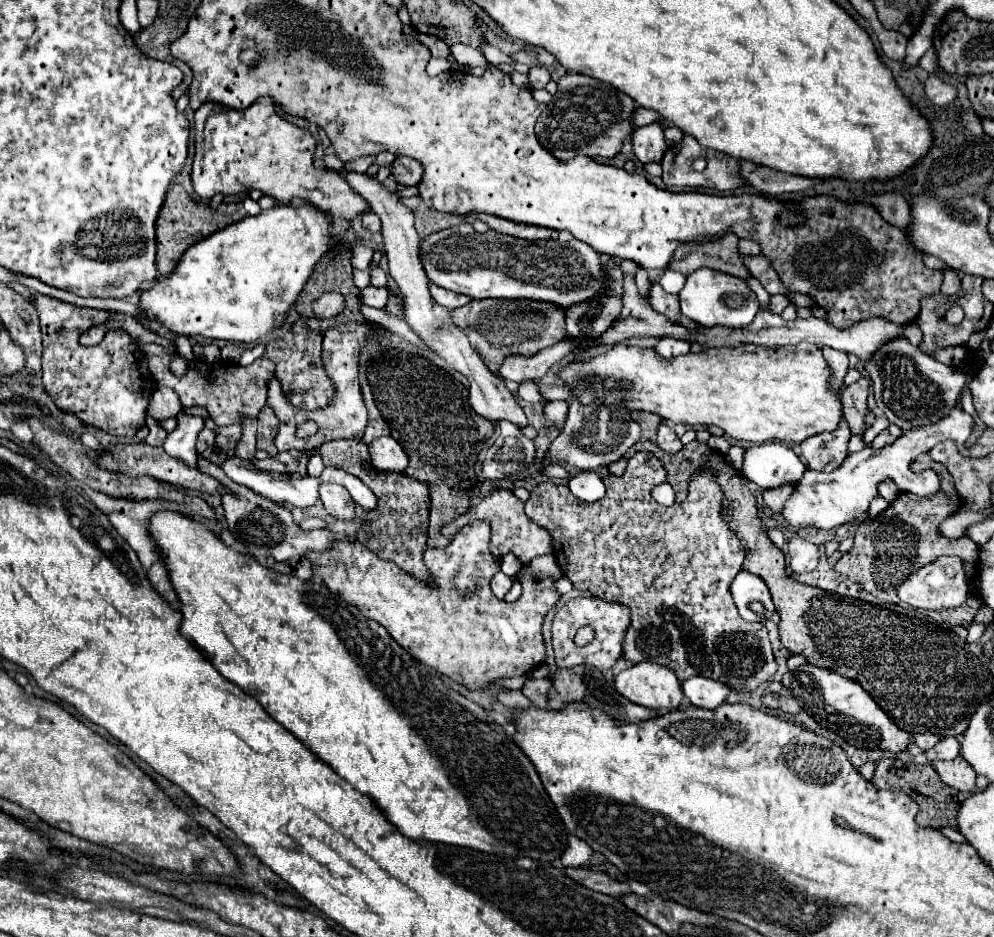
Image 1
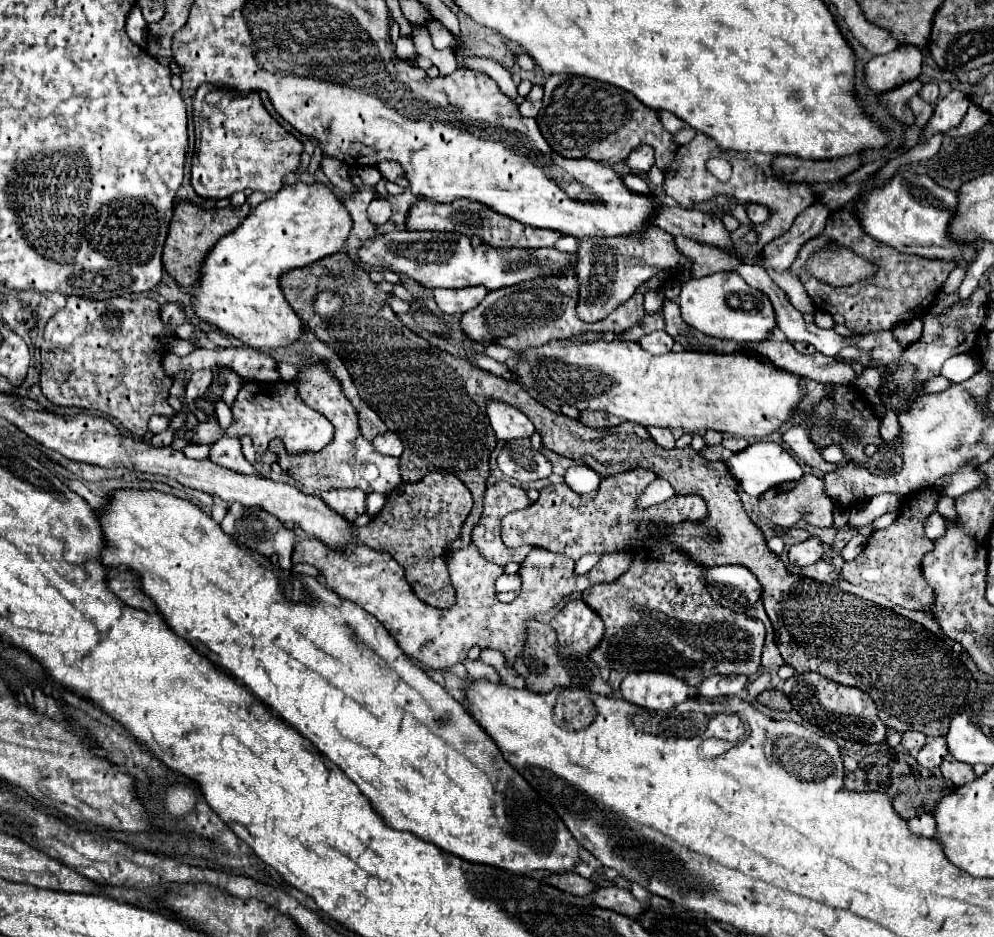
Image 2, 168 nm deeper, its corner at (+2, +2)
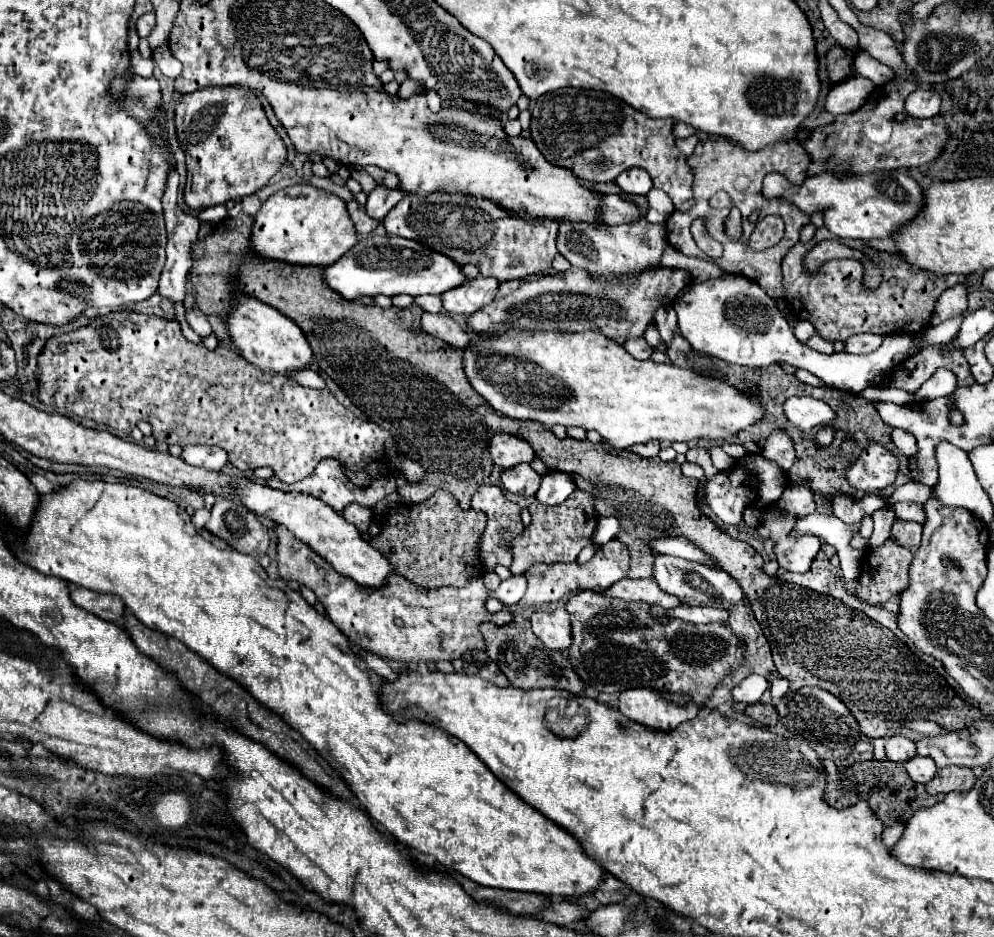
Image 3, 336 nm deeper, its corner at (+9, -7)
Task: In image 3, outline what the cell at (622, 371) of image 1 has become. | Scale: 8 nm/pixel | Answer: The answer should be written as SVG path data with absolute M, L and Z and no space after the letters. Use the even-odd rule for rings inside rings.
M506 331L502 333L502 337L498 339L480 339L478 343L472 343L468 349L464 349L464 371L466 371L466 377L468 381L472 383L472 387L500 413L508 415L508 417L514 417L514 419L532 419L532 421L538 421L542 423L544 427L552 427L556 423L568 427L568 425L576 425L576 427L582 427L582 429L594 429L602 435L604 441L608 441L612 447L616 449L628 449L632 447L634 443L646 443L646 441L652 441L652 439L658 439L658 441L692 441L692 439L728 439L732 435L736 435L738 431L758 423L766 411L762 407L762 401L760 397L756 395L746 395L744 391L736 389L736 387L730 387L728 383L720 381L720 379L712 379L712 377L706 377L706 375L698 375L690 369L682 369L682 367L676 367L672 363L654 363L652 359L648 361L638 361L634 359L622 345L614 343L612 339L606 339L604 335L598 335L596 331L584 331L584 333L560 333L560 331L538 331L538 333L530 333L530 331Z

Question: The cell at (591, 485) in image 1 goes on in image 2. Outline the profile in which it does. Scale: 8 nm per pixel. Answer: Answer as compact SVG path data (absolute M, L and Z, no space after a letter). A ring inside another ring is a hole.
M577 464L577 466L567 468L563 478L565 478L565 484L577 494L593 492L601 482L599 474L595 470L591 470L589 466L585 466L585 464Z

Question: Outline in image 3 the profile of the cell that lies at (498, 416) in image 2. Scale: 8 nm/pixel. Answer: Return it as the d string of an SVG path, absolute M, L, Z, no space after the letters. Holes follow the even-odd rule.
M496 433L490 443L490 455L496 465L508 469L518 463L530 463L534 459L534 451L528 441L522 441L510 433Z

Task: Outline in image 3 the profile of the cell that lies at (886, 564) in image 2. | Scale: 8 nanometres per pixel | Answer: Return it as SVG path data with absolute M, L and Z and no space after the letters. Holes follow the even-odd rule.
M892 539L868 551L864 555L862 573L858 577L854 597L868 605L884 605L908 587L908 567L912 561L912 551L900 547ZM872 569L880 573L874 573Z

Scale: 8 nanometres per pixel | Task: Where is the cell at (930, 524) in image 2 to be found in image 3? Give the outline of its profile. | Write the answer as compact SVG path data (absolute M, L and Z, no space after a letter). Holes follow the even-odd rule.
M896 521L892 527L892 539L896 539L898 545L908 547L912 551L916 551L920 547L920 537L922 537L922 525L920 523Z

